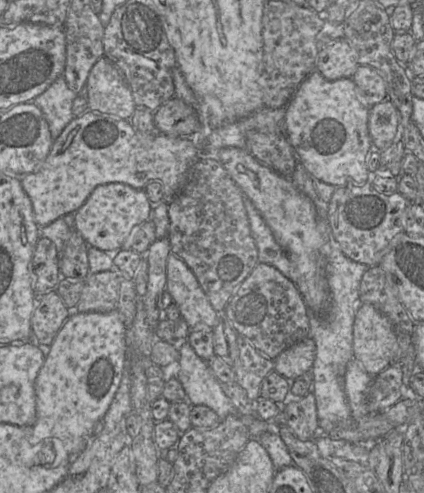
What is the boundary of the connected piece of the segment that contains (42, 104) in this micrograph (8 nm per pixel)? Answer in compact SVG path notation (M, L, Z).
M61 75L33 100L45 117L53 140L74 118L72 104L76 96L68 87L64 75Z

